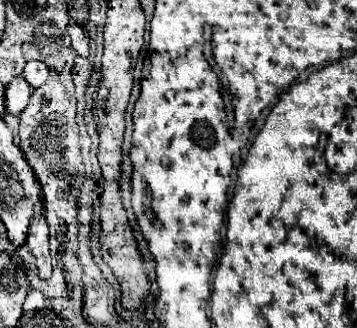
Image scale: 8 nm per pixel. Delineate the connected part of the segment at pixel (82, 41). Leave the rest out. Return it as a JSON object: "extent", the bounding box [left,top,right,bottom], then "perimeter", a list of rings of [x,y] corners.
{"extent":[69,23,89,57],"perimeter":[[[69,23],[69,37],[71,37],[73,49],[81,57],[89,57],[89,35],[87,35],[85,27],[79,23]]]}

